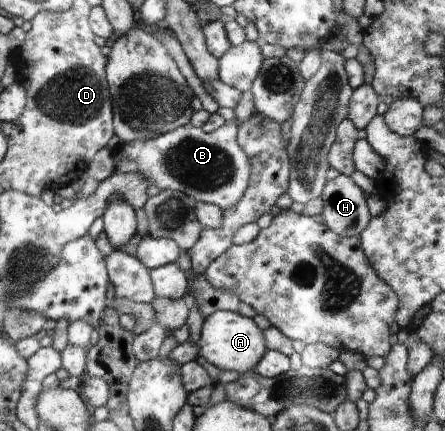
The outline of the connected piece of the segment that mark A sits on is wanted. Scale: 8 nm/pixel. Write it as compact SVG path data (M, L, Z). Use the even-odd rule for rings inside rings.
M218 310L205 317L198 347L199 355L212 365L238 374L253 373L268 350L264 343L264 334L252 318L226 310Z

